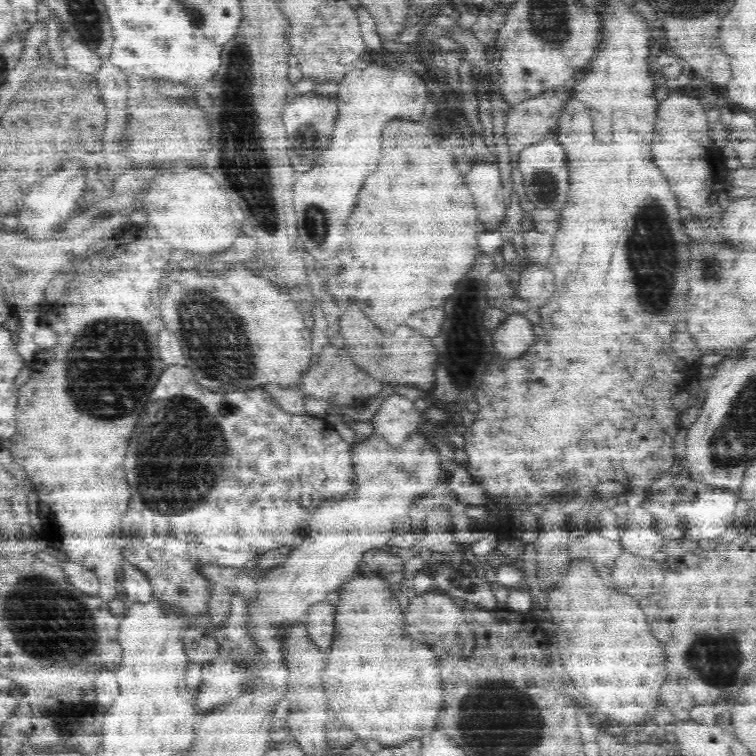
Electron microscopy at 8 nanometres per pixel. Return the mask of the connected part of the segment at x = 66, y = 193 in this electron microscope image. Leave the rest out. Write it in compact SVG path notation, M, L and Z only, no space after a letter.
M66 166L64 170L56 172L54 176L48 176L40 184L32 186L30 192L24 196L24 204L18 210L18 214L13 214L18 222L16 232L32 242L42 242L42 240L50 238L48 230L60 226L62 222L68 220L68 216L72 214L76 196L82 194L82 188L84 188L84 176L78 170L78 166Z

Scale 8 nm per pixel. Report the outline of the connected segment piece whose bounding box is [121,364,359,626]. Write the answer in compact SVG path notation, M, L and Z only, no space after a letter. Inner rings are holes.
M168 365L160 375L160 382L154 386L152 396L148 406L142 410L140 420L130 436L130 446L128 446L128 456L126 456L126 474L128 482L132 488L132 500L130 508L124 514L124 532L122 535L125 539L124 560L127 564L139 568L139 570L148 578L153 586L153 597L161 604L164 611L176 615L183 620L185 624L192 626L208 626L209 622L214 620L210 614L210 600L212 600L212 584L214 582L204 573L204 567L208 564L215 564L217 567L242 567L248 560L257 558L264 553L276 549L280 546L296 542L296 530L302 520L310 520L324 504L328 502L340 502L350 494L358 492L358 478L356 468L354 468L354 454L356 454L357 444L352 444L352 440L344 440L340 432L334 429L331 421L327 420L324 415L310 415L304 413L301 415L284 412L272 398L272 395L266 391L266 388L254 388L248 390L236 390L232 392L216 392L208 390L198 384L194 378L194 373L182 365ZM304 492L312 494L314 504L310 508L300 506L300 496Z

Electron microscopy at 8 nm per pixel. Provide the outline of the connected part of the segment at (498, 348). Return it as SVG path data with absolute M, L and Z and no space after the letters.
M521 314L510 316L509 320L492 331L496 356L516 360L537 340L532 324Z

